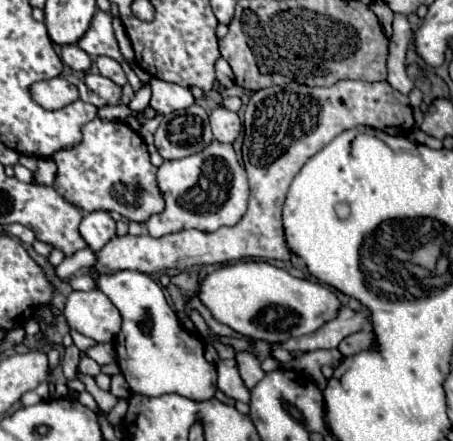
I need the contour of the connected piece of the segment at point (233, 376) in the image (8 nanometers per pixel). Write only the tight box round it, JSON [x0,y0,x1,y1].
[216,359,250,403]

